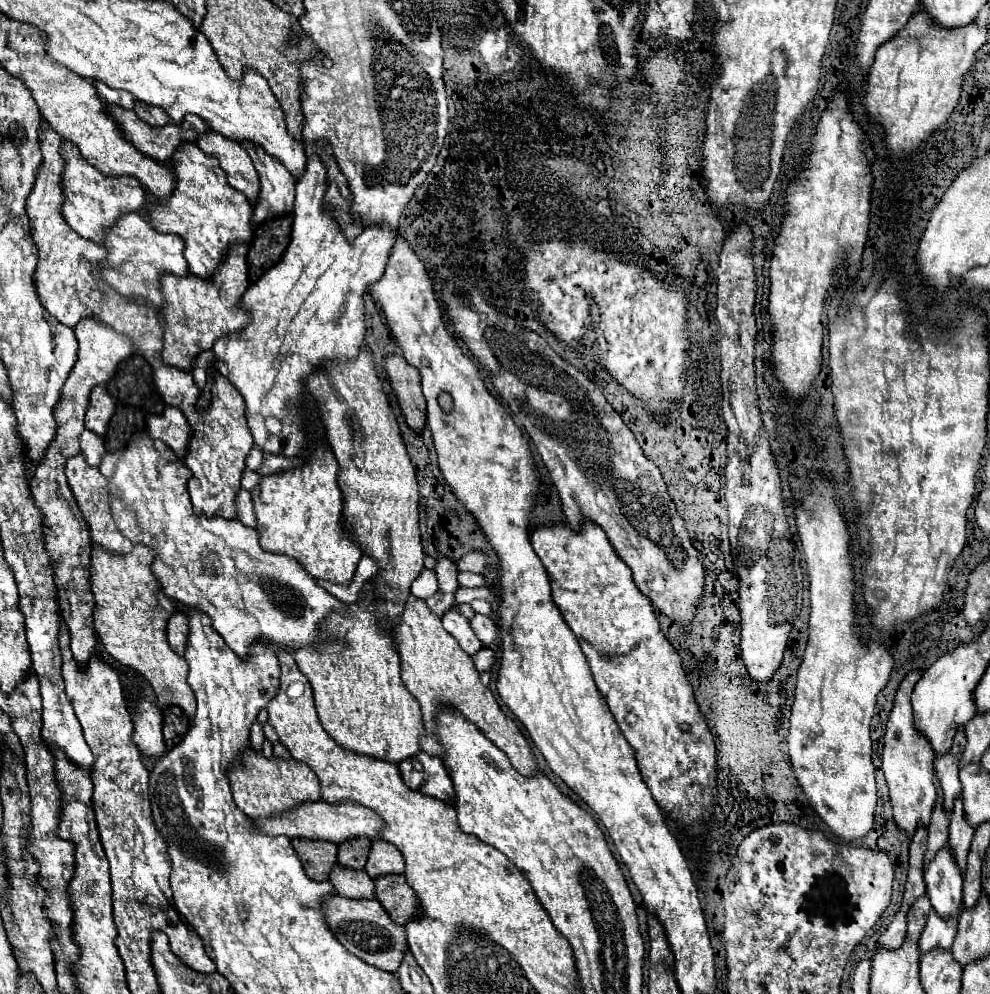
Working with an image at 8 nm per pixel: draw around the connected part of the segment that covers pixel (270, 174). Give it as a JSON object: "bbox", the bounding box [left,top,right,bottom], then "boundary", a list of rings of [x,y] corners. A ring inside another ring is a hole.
{"bbox":[240,141,296,225],"boundary":[[[240,141],[240,145],[252,157],[262,181],[262,193],[252,217],[254,225],[260,225],[268,217],[278,217],[278,213],[292,213],[296,185],[292,173],[276,157],[268,155],[260,145],[254,145],[252,141]]]}

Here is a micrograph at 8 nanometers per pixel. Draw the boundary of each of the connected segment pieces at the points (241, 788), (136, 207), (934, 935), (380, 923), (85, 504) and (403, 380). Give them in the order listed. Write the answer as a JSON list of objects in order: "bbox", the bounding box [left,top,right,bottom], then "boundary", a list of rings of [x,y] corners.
[{"bbox":[228,749,322,821],"boundary":[[[248,749],[242,755],[242,763],[230,769],[228,779],[232,785],[236,807],[242,813],[246,813],[252,821],[288,813],[290,809],[302,803],[322,801],[320,781],[308,765],[302,765],[294,759],[266,759],[262,753],[256,753],[254,749]]]},{"bbox":[62,141,146,245],"boundary":[[[70,141],[62,143],[62,157],[66,159],[66,169],[62,173],[66,203],[62,205],[62,213],[66,217],[66,223],[72,225],[72,229],[84,239],[94,241],[96,245],[104,245],[108,229],[112,229],[122,215],[136,213],[146,207],[146,191],[134,177],[126,179],[100,175]]]},{"bbox":[920,913,956,955],"boundary":[[[928,913],[928,923],[920,935],[920,955],[932,949],[950,949],[956,935],[956,921],[940,921],[936,913]]]},{"bbox":[326,895,408,973],"boundary":[[[338,895],[326,901],[326,921],[330,929],[336,933],[340,943],[348,947],[350,953],[360,957],[362,961],[396,973],[396,969],[402,965],[404,953],[408,951],[408,941],[406,941],[406,927],[398,925],[392,921],[392,917],[386,913],[380,901],[370,899],[370,901],[356,901],[356,899],[340,899]]]},{"bbox":[66,453,132,553],"boundary":[[[78,453],[74,457],[68,457],[68,463],[66,463],[66,477],[68,477],[68,485],[84,513],[84,519],[88,521],[90,525],[90,535],[92,535],[92,543],[96,545],[102,545],[104,549],[110,549],[112,553],[128,553],[132,549],[132,543],[120,533],[114,517],[112,517],[112,511],[110,511],[110,499],[108,499],[108,479],[102,477],[102,473],[98,471],[98,467],[92,467],[86,463],[84,455]]]},{"bbox":[384,353,426,431],"boundary":[[[400,353],[386,355],[384,371],[394,389],[406,423],[414,431],[422,431],[426,423],[426,401],[420,389],[420,373],[416,373],[416,369]]]}]

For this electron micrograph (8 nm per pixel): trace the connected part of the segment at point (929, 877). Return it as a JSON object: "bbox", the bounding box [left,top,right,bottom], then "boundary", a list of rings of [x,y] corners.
{"bbox":[924,847,962,919],"boundary":[[[944,847],[934,857],[934,861],[930,861],[924,873],[924,881],[932,909],[942,919],[958,917],[962,907],[962,875],[956,869],[952,855],[948,853],[948,847]]]}

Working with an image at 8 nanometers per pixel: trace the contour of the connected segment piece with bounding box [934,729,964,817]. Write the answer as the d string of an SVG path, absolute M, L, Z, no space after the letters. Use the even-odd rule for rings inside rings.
M960 729L960 733L956 733L956 737L954 737L952 749L944 757L936 757L936 761L934 761L936 777L944 791L944 811L948 817L950 817L954 799L960 797L960 793L962 793L960 781L958 781L958 765L960 765L962 751L964 751L964 731Z

